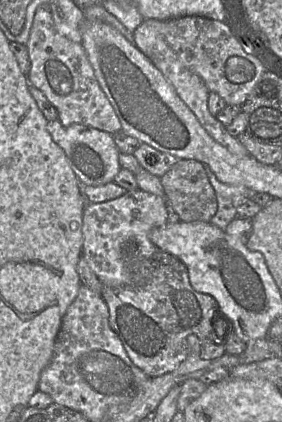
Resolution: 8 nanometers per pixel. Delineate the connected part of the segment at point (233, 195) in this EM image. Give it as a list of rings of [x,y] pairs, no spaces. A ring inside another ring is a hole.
[[[204,164],[217,200],[217,212],[210,223],[226,230],[228,224],[238,217],[237,208],[247,200],[252,200],[256,191],[243,185],[228,185],[220,182],[207,164]]]

